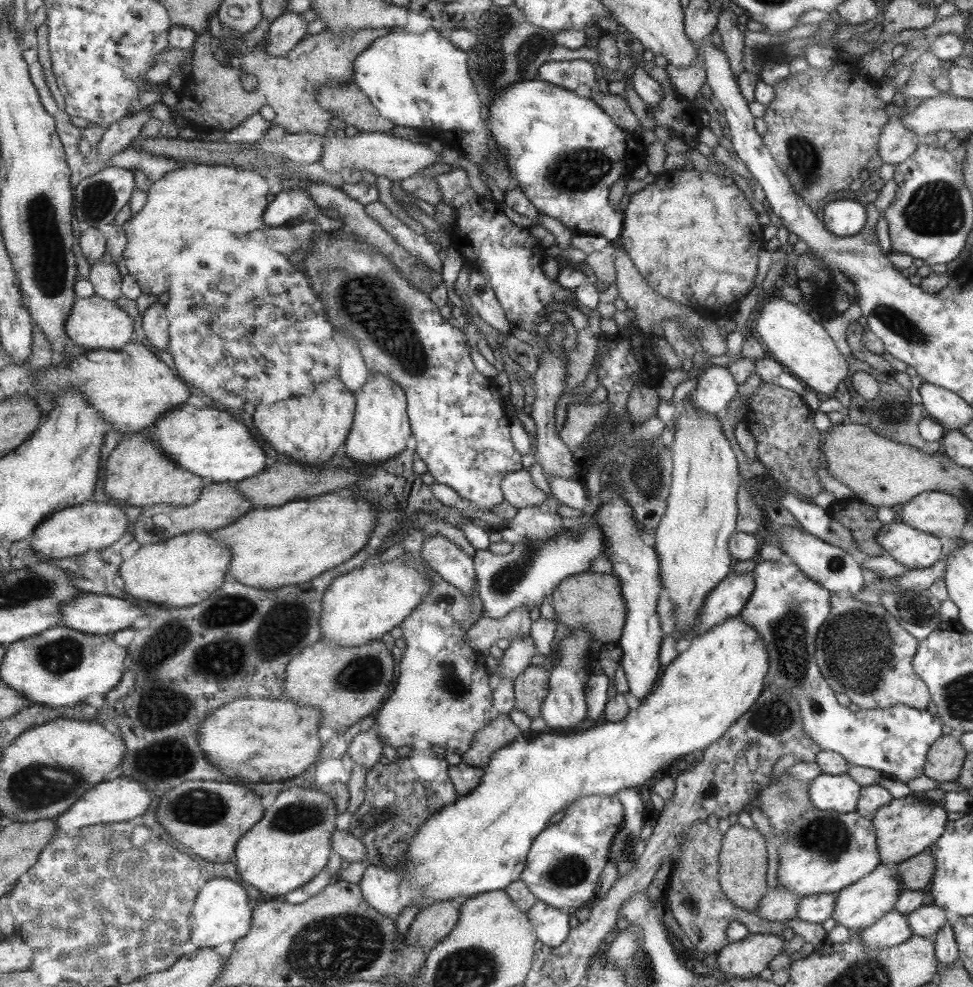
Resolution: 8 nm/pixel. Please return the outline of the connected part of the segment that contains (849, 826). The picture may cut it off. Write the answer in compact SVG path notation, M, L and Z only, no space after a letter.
M810 807L797 820L793 820L788 828L785 828L785 832L781 834L781 841L783 844L777 847L779 866L777 884L794 892L798 898L817 894L835 894L857 883L857 880L863 879L880 864L879 849L875 833L873 833L872 821L856 811L839 813Z

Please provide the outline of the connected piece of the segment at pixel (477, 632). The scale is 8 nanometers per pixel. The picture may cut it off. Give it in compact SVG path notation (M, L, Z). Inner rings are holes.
M515 607L503 618L479 617L467 631L465 631L465 644L488 658L488 650L495 645L498 639L511 641L511 638L521 638L530 634L529 610Z

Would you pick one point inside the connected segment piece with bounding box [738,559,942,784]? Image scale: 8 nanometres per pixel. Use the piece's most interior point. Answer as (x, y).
(786, 607)

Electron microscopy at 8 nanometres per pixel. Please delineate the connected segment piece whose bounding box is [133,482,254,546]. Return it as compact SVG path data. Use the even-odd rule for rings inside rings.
M206 482L199 498L192 505L153 505L144 508L133 524L133 539L141 545L158 543L187 532L213 532L236 522L249 509L251 503L231 483Z

